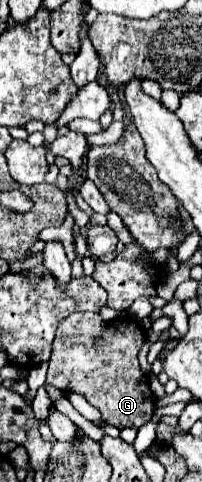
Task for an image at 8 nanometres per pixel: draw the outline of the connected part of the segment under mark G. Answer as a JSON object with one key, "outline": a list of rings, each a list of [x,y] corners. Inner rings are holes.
{"outline":[[[75,312],[57,328],[47,382],[63,392],[83,394],[101,412],[105,422],[117,428],[139,428],[151,422],[157,402],[137,360],[143,340],[145,330],[137,320],[105,322],[99,314]]]}

